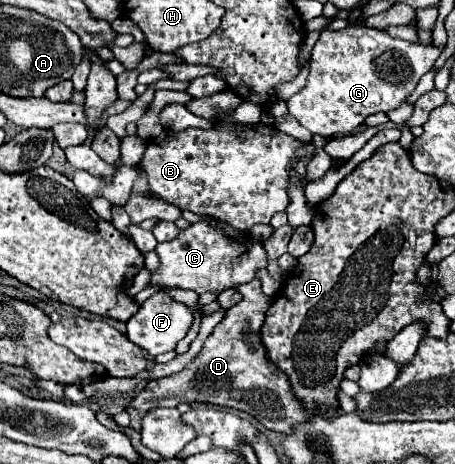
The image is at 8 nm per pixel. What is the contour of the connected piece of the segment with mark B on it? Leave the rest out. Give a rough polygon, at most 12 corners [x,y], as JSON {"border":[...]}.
{"border":[[268,126],[164,130],[152,192],[238,230],[288,206],[300,142]]}

